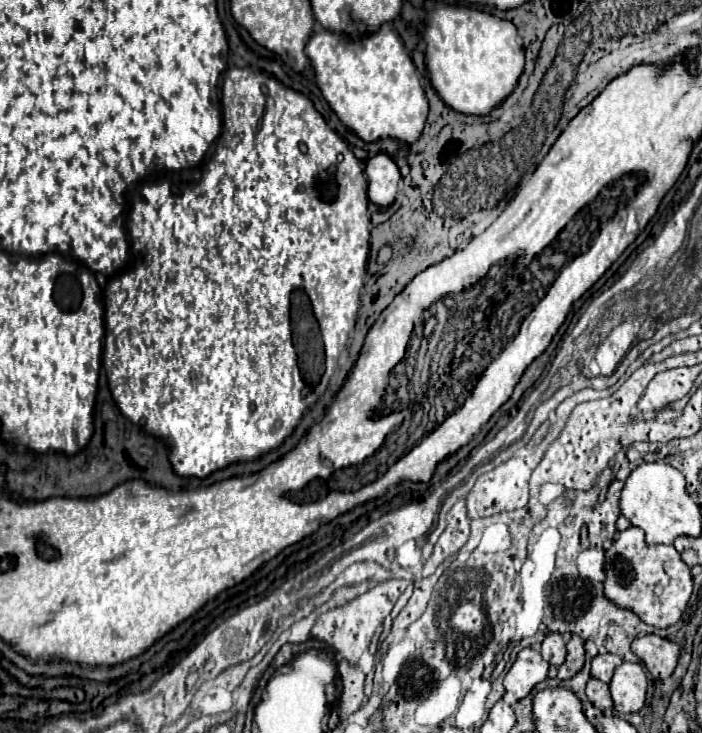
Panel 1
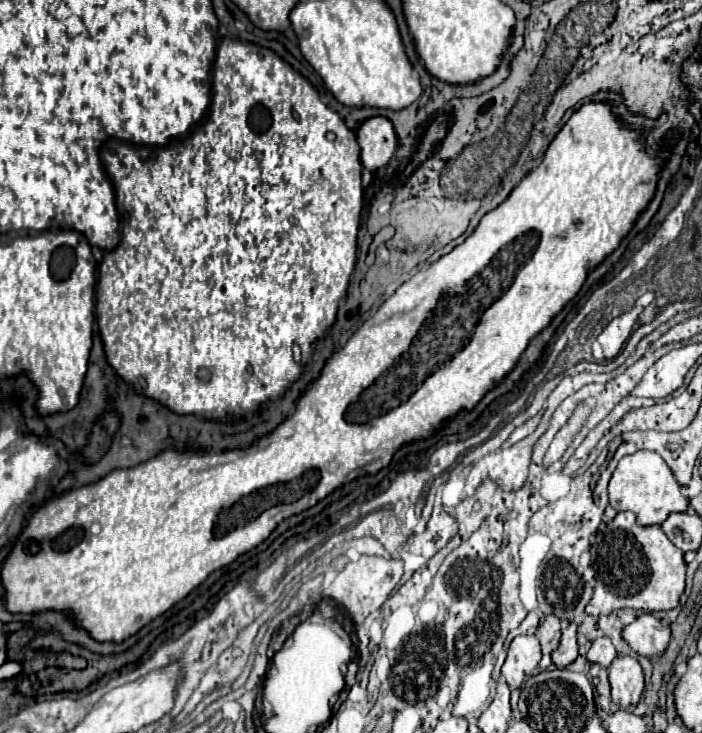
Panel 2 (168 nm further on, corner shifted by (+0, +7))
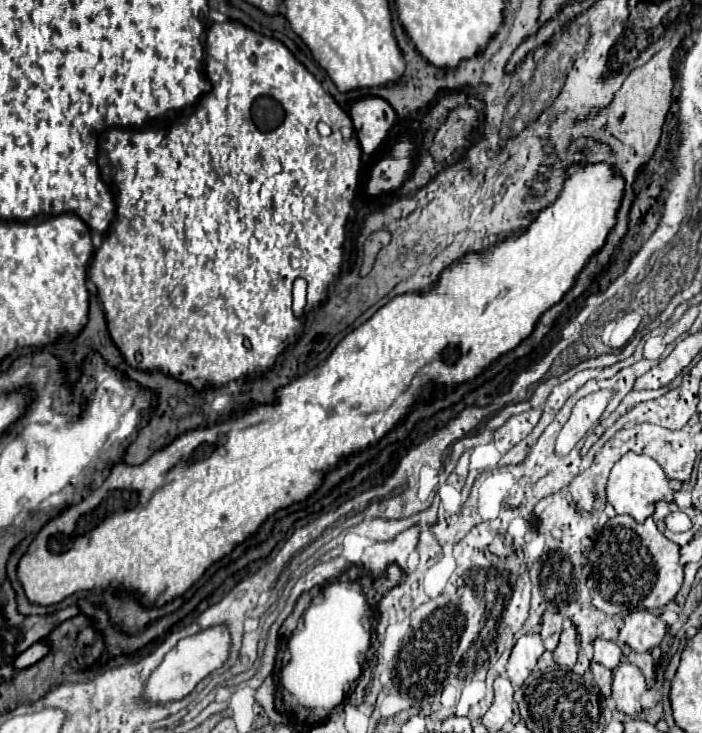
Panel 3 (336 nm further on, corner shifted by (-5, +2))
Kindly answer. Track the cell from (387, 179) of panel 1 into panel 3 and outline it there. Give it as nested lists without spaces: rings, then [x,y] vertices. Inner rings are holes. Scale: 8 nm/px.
[[[364,96],[350,104],[350,118],[354,122],[362,150],[372,154],[384,144],[390,128],[396,122],[396,112],[386,100],[378,96]]]

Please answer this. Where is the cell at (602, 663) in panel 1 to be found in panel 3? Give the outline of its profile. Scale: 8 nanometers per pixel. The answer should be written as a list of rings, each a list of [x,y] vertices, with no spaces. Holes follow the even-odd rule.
[[[604,638],[594,640],[594,658],[592,658],[594,662],[614,670],[620,664],[620,658],[622,658],[622,650],[616,642],[610,642]]]

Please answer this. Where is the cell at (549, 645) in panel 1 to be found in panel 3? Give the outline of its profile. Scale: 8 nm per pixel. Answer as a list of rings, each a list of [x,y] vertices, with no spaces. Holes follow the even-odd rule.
[[[544,612],[540,636],[544,640],[546,650],[554,650],[558,646],[558,636],[560,636],[560,630],[562,630],[562,620],[564,618],[558,612]]]

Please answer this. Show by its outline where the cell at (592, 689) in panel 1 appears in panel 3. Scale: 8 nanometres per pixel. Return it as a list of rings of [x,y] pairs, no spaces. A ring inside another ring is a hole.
[[[590,664],[590,670],[594,674],[594,682],[600,688],[602,696],[610,696],[610,686],[612,686],[612,670],[604,668],[602,664]]]

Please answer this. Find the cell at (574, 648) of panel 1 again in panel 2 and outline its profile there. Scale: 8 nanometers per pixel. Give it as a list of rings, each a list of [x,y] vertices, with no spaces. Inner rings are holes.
[[[569,623],[563,629],[563,637],[561,637],[561,645],[559,649],[555,649],[553,653],[553,663],[557,669],[565,669],[567,665],[571,665],[577,659],[579,653],[579,645],[577,645],[577,625]]]

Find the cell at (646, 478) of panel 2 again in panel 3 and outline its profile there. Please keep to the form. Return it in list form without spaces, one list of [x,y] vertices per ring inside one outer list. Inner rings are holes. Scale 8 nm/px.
[[[628,452],[610,470],[606,484],[606,498],[614,506],[616,514],[630,514],[636,522],[644,522],[644,518],[652,516],[654,502],[658,500],[672,502],[672,488],[668,486],[668,478],[664,470],[660,470],[660,464],[656,460],[648,458],[646,454]]]

